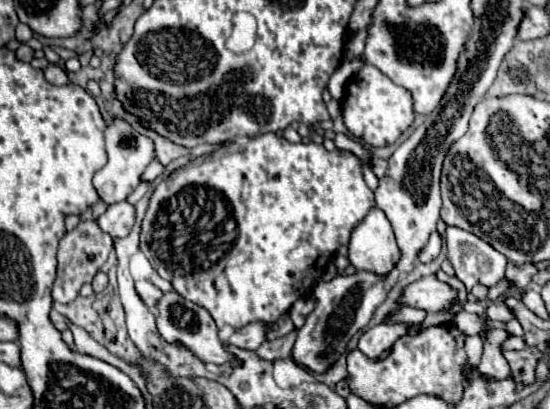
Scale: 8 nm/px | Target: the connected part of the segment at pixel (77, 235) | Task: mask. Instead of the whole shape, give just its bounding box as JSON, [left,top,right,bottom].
[52,221,112,303]

